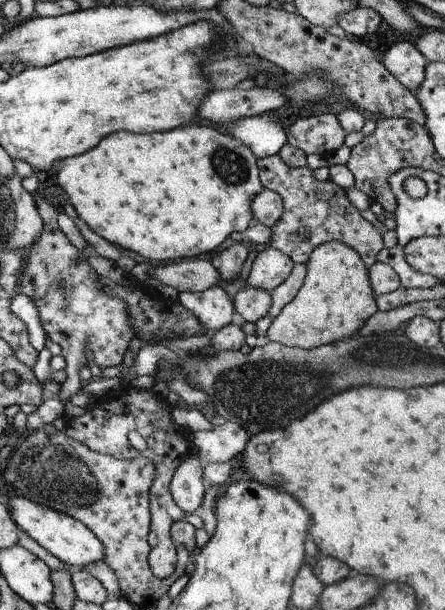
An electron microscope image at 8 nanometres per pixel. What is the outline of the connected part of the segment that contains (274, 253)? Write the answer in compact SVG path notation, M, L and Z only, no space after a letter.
M275 248L265 249L257 254L246 279L246 286L273 292L290 275L294 261L288 255Z

